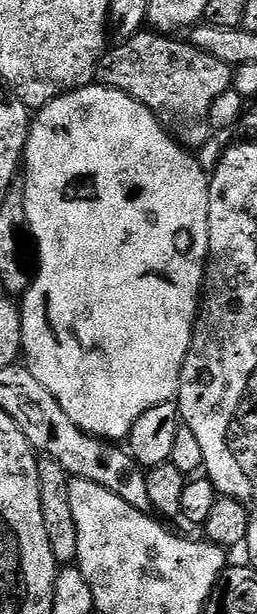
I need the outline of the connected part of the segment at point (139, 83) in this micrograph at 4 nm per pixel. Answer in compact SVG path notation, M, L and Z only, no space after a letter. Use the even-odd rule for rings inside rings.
M140 31L127 41L108 48L95 69L98 84L116 89L140 101L178 144L196 151L207 141L211 108L226 89L232 88L232 66L174 36Z

